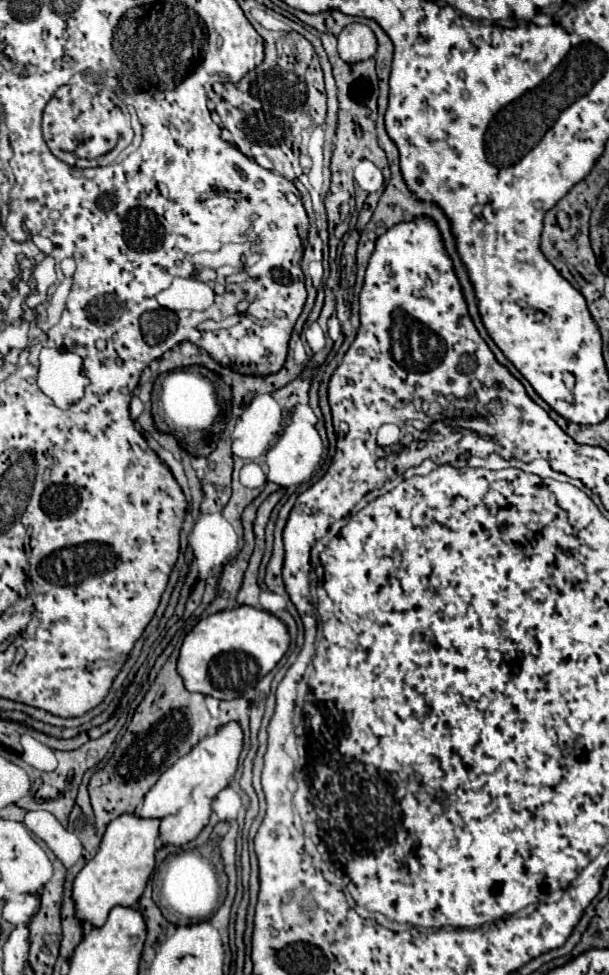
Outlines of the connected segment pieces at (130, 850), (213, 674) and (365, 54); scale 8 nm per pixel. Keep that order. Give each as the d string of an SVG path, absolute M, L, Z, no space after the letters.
M128 812L108 824L100 842L100 850L74 880L72 898L76 902L76 916L80 920L88 920L92 922L92 926L102 926L114 906L134 906L140 900L154 870L158 836L158 818L140 818Z
M238 606L212 614L190 630L180 648L178 670L188 690L214 696L218 700L232 700L256 686L258 680L280 662L288 646L290 634L280 618L266 610Z
M348 24L338 36L338 54L344 62L354 64L376 54L376 36L366 24Z

